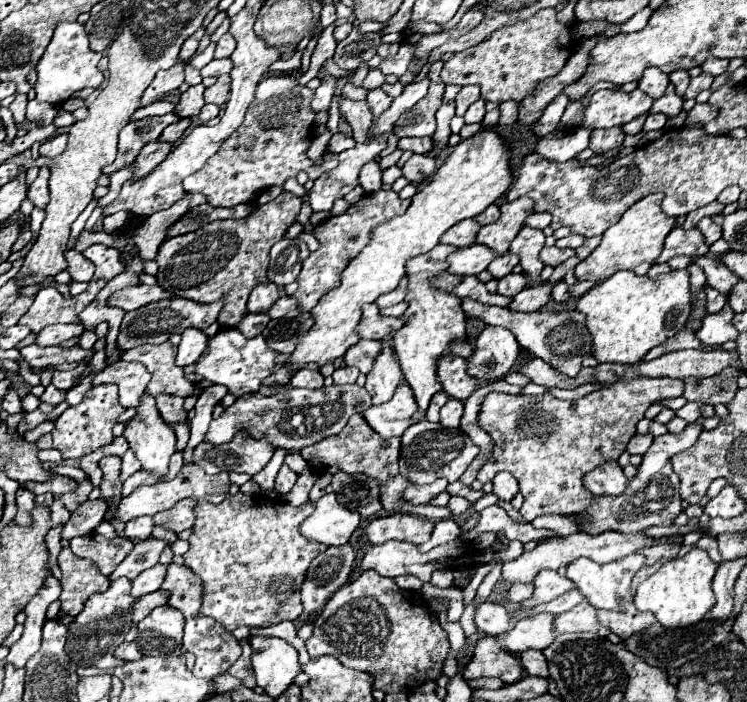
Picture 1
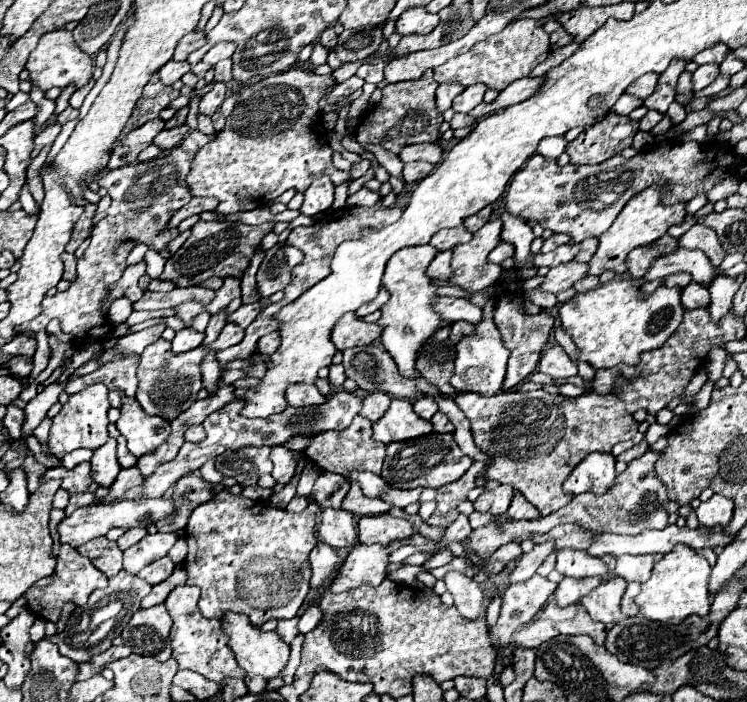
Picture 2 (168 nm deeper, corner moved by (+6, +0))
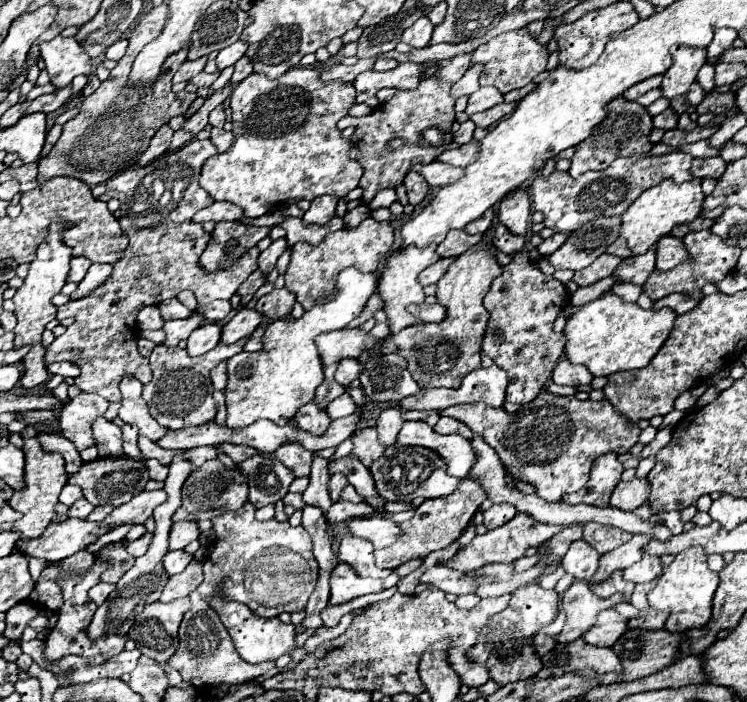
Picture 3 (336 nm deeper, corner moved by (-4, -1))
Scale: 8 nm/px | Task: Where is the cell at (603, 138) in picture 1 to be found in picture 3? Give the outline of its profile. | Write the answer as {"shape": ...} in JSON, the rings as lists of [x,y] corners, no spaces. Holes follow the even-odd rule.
{"shape":[[[615,99],[611,101],[611,109],[609,115],[605,117],[603,125],[599,125],[599,129],[595,129],[595,133],[581,141],[575,147],[575,155],[571,159],[571,169],[569,175],[571,177],[579,177],[585,171],[591,169],[605,169],[609,167],[611,161],[615,161],[615,157],[633,157],[633,155],[645,155],[653,145],[649,143],[647,135],[653,129],[653,121],[651,115],[647,113],[645,107],[641,107],[635,101],[627,101],[627,99]]]}

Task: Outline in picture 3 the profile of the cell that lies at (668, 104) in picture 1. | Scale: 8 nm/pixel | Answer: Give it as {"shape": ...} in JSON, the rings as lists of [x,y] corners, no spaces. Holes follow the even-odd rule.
{"shape":[[[675,47],[673,65],[663,75],[661,91],[663,97],[673,101],[675,97],[687,95],[691,85],[697,81],[697,71],[706,63],[706,49],[691,49],[691,47]]]}

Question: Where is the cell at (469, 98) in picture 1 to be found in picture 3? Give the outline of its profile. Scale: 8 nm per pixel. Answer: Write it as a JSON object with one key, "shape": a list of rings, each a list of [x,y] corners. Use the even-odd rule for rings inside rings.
{"shape":[[[481,87],[479,91],[475,91],[471,97],[469,97],[469,103],[467,103],[467,109],[465,113],[467,115],[473,115],[473,113],[479,113],[479,111],[485,111],[497,103],[503,103],[503,95],[495,89],[495,87]]]}

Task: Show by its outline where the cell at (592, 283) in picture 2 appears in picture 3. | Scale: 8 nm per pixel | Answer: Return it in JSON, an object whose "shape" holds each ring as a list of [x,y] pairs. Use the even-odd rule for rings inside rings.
{"shape":[[[615,283],[611,287],[611,293],[623,297],[625,301],[637,301],[637,297],[639,297],[641,291],[643,289],[639,285],[633,285],[633,283]]]}

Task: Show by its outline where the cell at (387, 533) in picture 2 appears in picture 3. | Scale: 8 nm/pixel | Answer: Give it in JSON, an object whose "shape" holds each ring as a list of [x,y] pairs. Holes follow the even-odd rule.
{"shape":[[[375,513],[373,517],[367,517],[367,519],[349,521],[349,531],[355,537],[371,541],[375,549],[383,549],[383,547],[395,543],[403,535],[403,529],[397,523],[393,523],[391,519],[385,519],[379,513]]]}

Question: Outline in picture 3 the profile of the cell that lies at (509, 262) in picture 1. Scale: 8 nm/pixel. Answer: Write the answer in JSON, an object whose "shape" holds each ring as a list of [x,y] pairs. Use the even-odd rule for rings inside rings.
{"shape":[[[501,223],[495,229],[495,237],[493,237],[493,245],[507,255],[515,255],[525,247],[525,239],[523,237],[515,237],[507,227],[503,227]]]}

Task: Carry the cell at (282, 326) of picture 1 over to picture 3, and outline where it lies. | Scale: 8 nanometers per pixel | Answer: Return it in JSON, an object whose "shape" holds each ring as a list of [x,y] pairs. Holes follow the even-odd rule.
{"shape":[[[263,327],[255,329],[253,337],[247,339],[245,343],[245,351],[259,351],[259,349],[263,349]]]}

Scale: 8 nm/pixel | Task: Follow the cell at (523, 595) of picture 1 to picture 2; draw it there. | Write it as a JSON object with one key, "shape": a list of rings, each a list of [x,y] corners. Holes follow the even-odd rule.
{"shape":[[[547,540],[543,544],[535,544],[533,550],[529,554],[523,554],[519,560],[517,560],[517,568],[513,570],[511,574],[511,582],[523,582],[523,580],[529,580],[537,568],[545,562],[545,558],[555,552],[555,542],[553,540]]]}

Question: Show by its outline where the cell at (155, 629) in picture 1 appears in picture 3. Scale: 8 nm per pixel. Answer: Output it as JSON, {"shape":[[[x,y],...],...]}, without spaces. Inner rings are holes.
{"shape":[[[187,597],[171,603],[155,601],[137,615],[135,627],[129,629],[127,635],[137,643],[143,655],[155,659],[157,663],[167,663],[179,647],[177,629],[189,607],[191,603]]]}

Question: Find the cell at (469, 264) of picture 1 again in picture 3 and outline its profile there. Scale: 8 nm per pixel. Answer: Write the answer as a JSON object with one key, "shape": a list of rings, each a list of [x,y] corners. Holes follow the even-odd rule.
{"shape":[[[445,257],[445,259],[439,259],[435,265],[429,265],[421,275],[419,275],[419,283],[421,285],[431,285],[431,283],[437,283],[445,271],[449,269],[449,265],[453,263],[455,259],[453,257]]]}

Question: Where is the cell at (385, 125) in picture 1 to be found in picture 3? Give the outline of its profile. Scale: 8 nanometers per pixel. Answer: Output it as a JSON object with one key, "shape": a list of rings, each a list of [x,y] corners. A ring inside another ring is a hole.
{"shape":[[[321,195],[321,197],[311,201],[311,207],[303,215],[303,223],[325,225],[335,215],[335,207],[337,207],[337,197],[335,195]]]}

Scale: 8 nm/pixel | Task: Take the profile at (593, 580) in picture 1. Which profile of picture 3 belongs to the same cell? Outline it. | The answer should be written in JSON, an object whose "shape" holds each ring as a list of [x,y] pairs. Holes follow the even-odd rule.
{"shape":[[[579,539],[571,543],[567,555],[561,559],[561,565],[575,579],[587,581],[597,571],[597,561],[599,561],[599,553],[593,547],[589,547],[583,539]]]}

